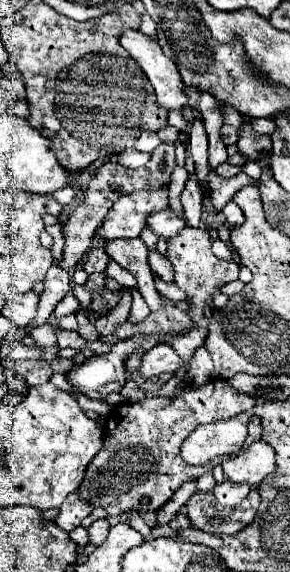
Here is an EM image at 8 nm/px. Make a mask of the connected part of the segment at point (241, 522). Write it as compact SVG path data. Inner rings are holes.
M251 488L247 498L237 506L221 506L213 498L213 492L195 492L187 500L185 512L195 528L215 536L225 536L237 534L253 522L259 508L259 500L261 498L255 488Z

